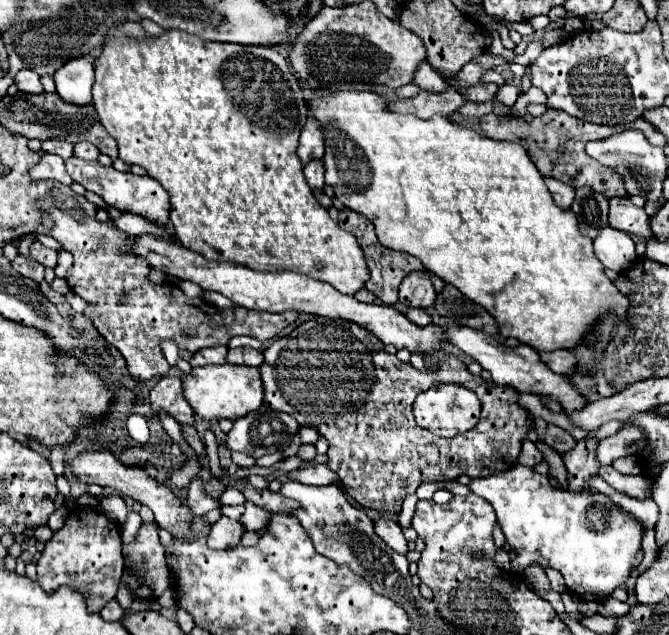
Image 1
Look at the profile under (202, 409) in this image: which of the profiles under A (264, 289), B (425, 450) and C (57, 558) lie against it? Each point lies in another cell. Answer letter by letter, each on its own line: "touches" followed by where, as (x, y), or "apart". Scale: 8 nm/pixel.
A: apart
B: touches (262, 384)
C: apart

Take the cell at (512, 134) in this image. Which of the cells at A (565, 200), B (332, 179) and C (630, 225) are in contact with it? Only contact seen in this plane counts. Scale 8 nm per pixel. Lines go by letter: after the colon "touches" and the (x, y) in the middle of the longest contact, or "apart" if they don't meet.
A: touches (560, 181)
B: touches (523, 149)
C: touches (618, 197)

